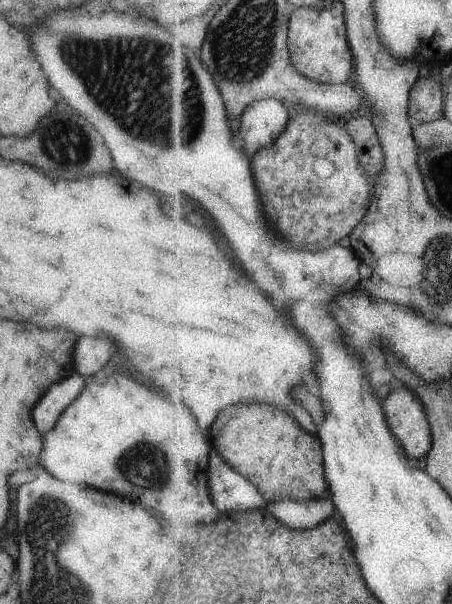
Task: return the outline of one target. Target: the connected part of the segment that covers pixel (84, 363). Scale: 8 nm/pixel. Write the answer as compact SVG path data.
M78 338L72 352L74 370L80 376L92 376L114 354L114 344L106 338Z

